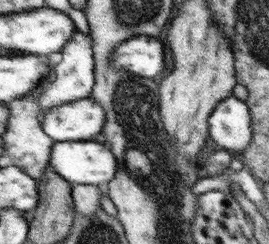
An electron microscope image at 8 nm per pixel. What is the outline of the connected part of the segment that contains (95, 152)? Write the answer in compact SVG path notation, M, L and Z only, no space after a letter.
M97 141L56 142L52 149L52 168L74 185L109 184L119 173L114 151Z

